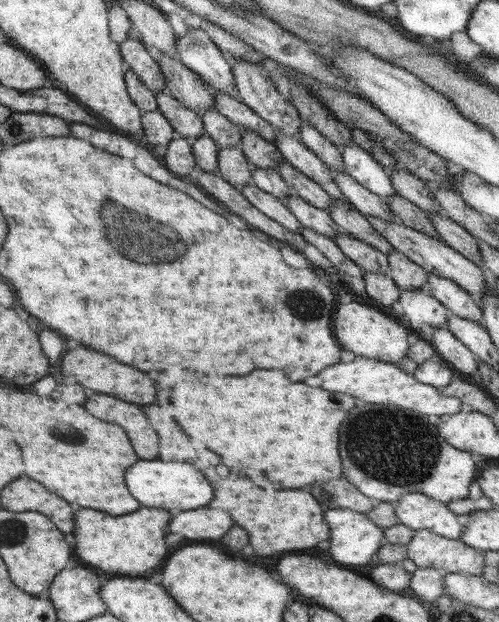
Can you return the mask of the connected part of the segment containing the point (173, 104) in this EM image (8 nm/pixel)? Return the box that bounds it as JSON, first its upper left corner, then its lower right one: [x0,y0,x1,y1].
[156,90,207,139]

